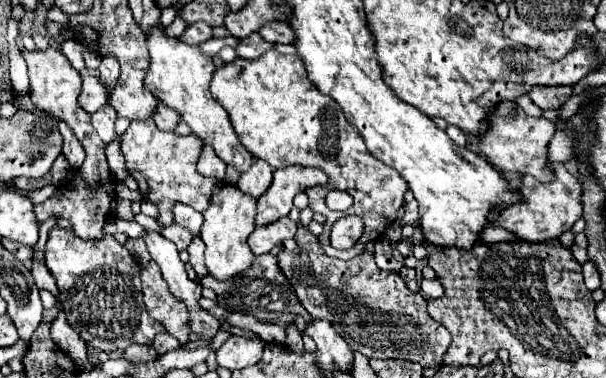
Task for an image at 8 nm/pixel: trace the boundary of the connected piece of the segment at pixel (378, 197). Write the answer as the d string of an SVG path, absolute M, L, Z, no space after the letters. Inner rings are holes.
M270 50L266 52L266 56L262 56L262 60L234 60L222 68L218 68L214 72L212 78L212 96L222 104L222 108L228 112L232 126L242 142L244 148L248 148L252 152L252 156L266 160L272 168L284 168L284 166L314 166L314 168L322 168L328 176L328 184L324 186L314 186L308 188L308 198L310 198L310 208L312 212L322 212L326 216L326 224L324 224L324 232L318 236L318 242L322 246L322 250L332 256L332 258L342 258L342 260L350 260L352 256L356 256L358 252L362 252L362 248L376 240L378 236L382 236L386 232L386 228L396 220L396 214L400 210L400 206L404 204L404 192L408 190L408 184L402 180L402 176L390 168L388 164L376 160L362 136L358 134L358 130L344 118L342 110L338 116L338 104L324 96L306 76L306 68L302 64L302 58L298 54L280 54L278 50ZM330 190L344 190L354 198L354 204L350 206L348 214L358 214L364 220L364 236L358 240L358 244L350 250L336 250L330 246L330 232L332 226L338 218L342 218L346 212L334 212L328 210L324 198Z

